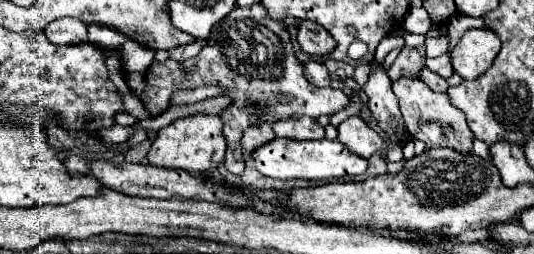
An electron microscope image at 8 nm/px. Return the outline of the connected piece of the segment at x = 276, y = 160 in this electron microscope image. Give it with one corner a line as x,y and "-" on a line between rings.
274,138
270,144
264,144
258,148
254,154
256,160
256,170
264,176
278,178
278,180
292,180
292,178
302,178
302,180
332,180
332,178
344,178
344,176
360,176
366,174
368,170
368,160
356,156
350,152
344,144
338,140
280,140

